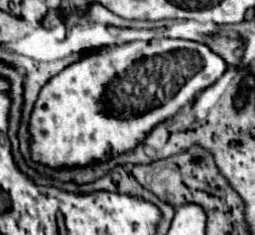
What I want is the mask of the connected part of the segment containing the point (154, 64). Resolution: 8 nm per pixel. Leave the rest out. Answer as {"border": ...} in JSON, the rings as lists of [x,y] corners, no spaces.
{"border":[[[151,39],[133,41],[107,51],[93,53],[55,75],[39,93],[35,111],[31,115],[31,157],[51,167],[63,165],[87,165],[103,159],[105,155],[117,155],[133,149],[157,123],[173,117],[183,107],[191,105],[195,95],[213,85],[227,65],[205,43],[189,39]]]}

